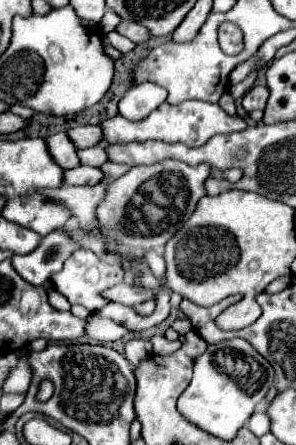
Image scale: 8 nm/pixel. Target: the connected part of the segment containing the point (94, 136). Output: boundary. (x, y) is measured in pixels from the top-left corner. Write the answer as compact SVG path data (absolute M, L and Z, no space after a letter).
M79 126L69 130L69 138L77 148L91 148L103 140L103 130L101 126Z

